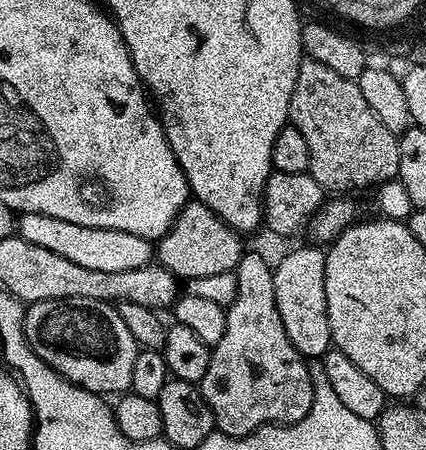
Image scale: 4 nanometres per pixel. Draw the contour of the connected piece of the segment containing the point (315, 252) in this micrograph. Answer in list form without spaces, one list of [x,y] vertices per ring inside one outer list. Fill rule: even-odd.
[[[310,245],[299,246],[296,250],[289,251],[279,263],[277,261],[274,263],[273,292],[275,293],[277,312],[281,314],[281,324],[285,326],[285,336],[289,336],[293,348],[297,348],[297,352],[308,360],[314,360],[314,358],[319,360],[333,346],[327,305],[325,304],[325,260],[327,255],[318,245]]]

